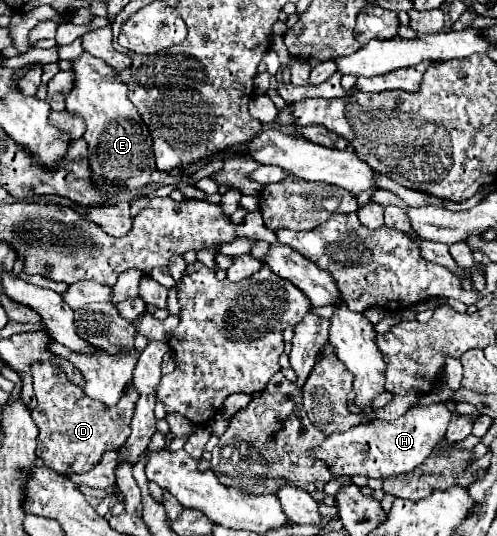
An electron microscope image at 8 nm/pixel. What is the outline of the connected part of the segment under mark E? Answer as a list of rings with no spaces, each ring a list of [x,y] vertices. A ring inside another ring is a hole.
[[[82,53],[72,63],[76,85],[66,97],[66,111],[70,111],[70,115],[80,115],[86,123],[84,139],[88,143],[94,187],[98,187],[106,195],[128,189],[126,179],[134,179],[136,183],[142,181],[148,187],[152,173],[156,171],[152,137],[136,107],[128,99],[126,85],[114,77],[112,67],[108,67],[102,59],[92,57],[90,53]]]

